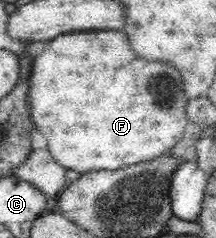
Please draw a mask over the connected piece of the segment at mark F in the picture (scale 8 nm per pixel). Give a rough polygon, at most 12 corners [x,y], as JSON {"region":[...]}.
{"region":[[124,32],[45,43],[29,110],[56,164],[116,171],[189,122]]}

